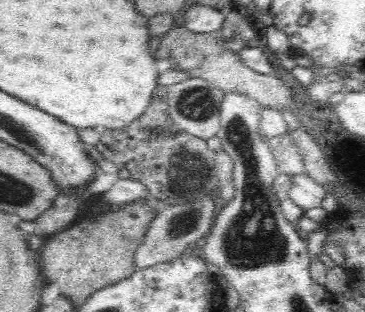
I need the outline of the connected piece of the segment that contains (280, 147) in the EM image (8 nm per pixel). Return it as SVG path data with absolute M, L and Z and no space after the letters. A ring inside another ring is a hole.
M289 131L283 136L277 136L268 141L277 170L287 176L295 176L304 173L304 164L301 153L297 150Z

